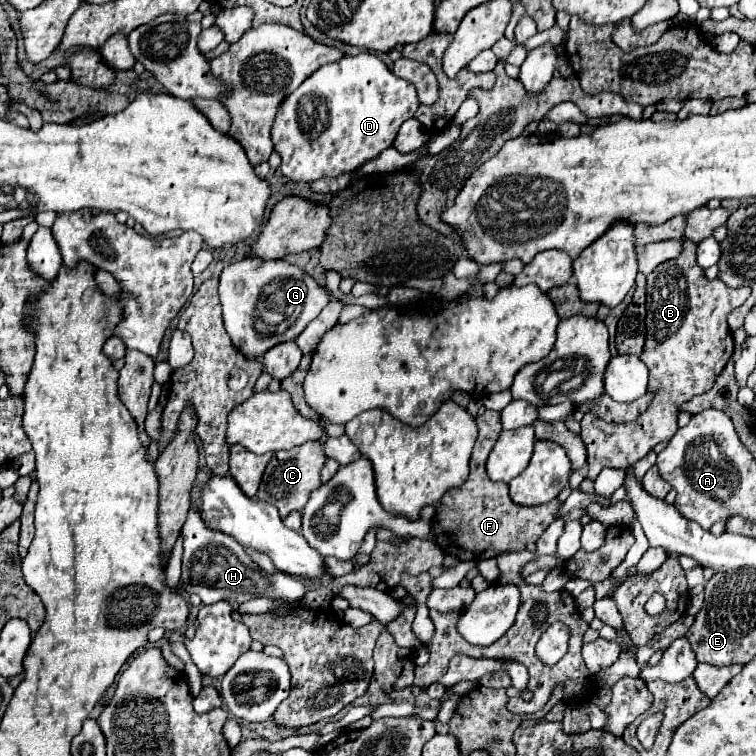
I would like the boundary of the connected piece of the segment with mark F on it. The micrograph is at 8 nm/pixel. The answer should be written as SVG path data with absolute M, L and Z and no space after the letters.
M484 411L476 417L476 425L480 429L480 435L474 445L474 453L470 459L470 477L466 485L460 485L458 489L450 489L446 497L442 497L442 507L436 513L432 521L432 529L436 535L436 541L440 549L448 555L454 555L460 561L482 561L490 557L498 557L506 551L522 551L528 543L536 543L538 537L544 533L544 529L560 519L558 513L560 501L552 501L550 505L540 507L518 507L508 497L508 485L506 483L492 483L486 475L486 459L492 451L500 431L500 413L498 411Z

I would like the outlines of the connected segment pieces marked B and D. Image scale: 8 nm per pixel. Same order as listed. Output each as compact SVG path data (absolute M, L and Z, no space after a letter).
M682 239L682 253L676 259L660 263L648 275L648 289L646 289L646 331L648 331L648 335L646 335L646 343L644 343L644 351L642 351L640 359L646 363L646 367L650 371L648 391L652 391L656 397L648 405L646 413L642 413L632 423L606 423L606 421L594 417L592 413L584 413L584 419L580 421L580 425L582 425L582 441L586 447L586 455L588 455L588 459L586 459L588 477L592 481L606 467L626 469L626 465L632 465L638 459L642 459L644 455L648 455L648 451L652 451L656 443L668 441L676 433L678 407L682 403L690 401L692 397L710 391L714 381L722 373L724 365L730 361L730 357L734 353L734 339L732 339L732 331L726 323L726 315L730 311L734 311L736 307L740 307L748 299L748 295L750 295L748 287L730 289L718 279L708 281L704 271L696 263L696 243L692 243L690 239Z
M364 51L324 65L278 109L272 141L282 157L280 169L290 181L306 183L352 173L392 147L400 125L414 117L418 105L414 87L394 77L374 53Z

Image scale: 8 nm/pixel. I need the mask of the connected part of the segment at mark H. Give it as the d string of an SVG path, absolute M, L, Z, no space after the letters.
M190 501L190 511L186 523L182 527L182 589L192 595L200 595L204 605L212 605L216 601L228 601L232 605L240 605L250 601L252 597L268 597L268 599L282 599L286 603L300 601L306 595L306 589L292 577L282 573L262 573L250 557L246 557L244 547L230 535L212 531L206 527L204 519L200 517L198 507Z

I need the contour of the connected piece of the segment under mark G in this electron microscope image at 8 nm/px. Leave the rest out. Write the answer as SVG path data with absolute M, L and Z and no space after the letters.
M242 259L226 267L220 275L220 303L224 311L224 327L232 345L244 359L258 359L268 349L294 341L310 321L328 305L328 293L304 269L288 261Z

